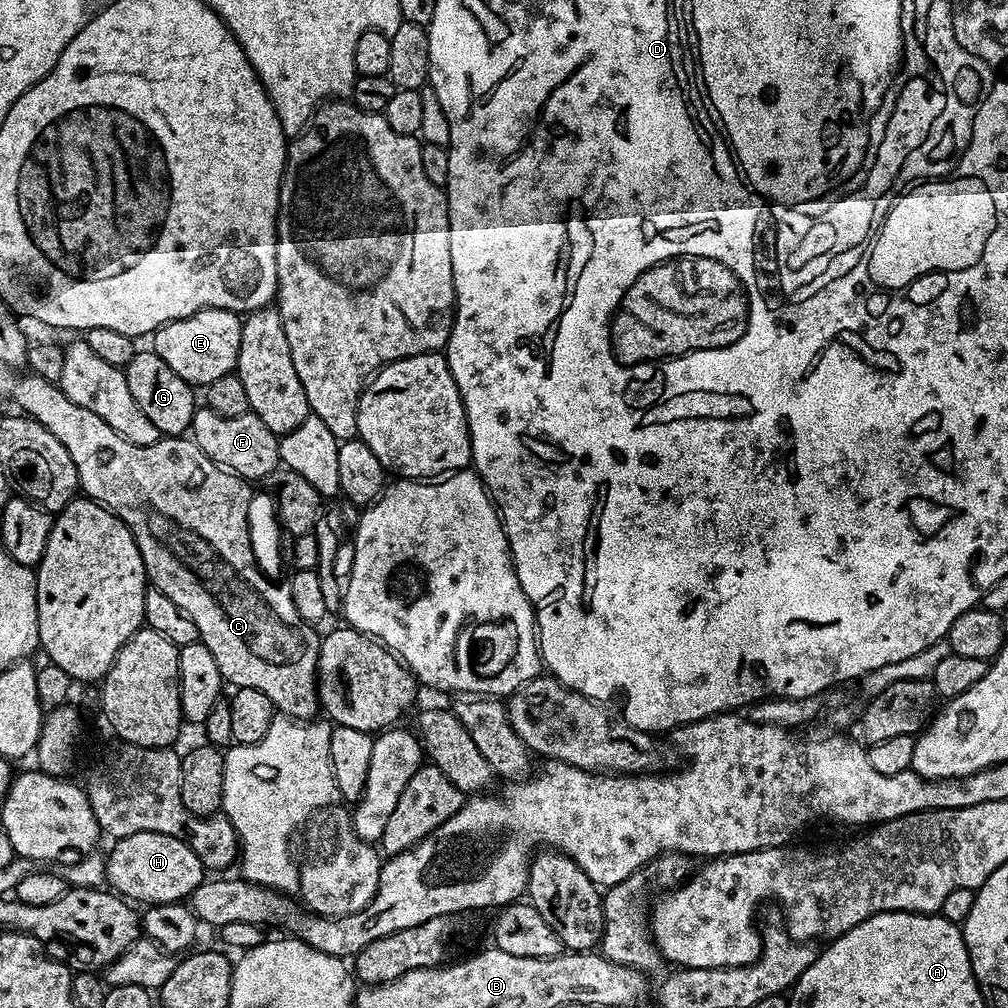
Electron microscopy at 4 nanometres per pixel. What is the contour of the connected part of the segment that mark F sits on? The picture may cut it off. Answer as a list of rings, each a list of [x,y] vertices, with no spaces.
[[[203,406],[197,407],[192,419],[190,436],[202,450],[202,454],[206,454],[206,458],[210,458],[219,468],[225,468],[227,472],[234,473],[234,475],[239,476],[245,482],[253,482],[252,480],[267,481],[272,473],[277,471],[282,464],[280,440],[273,432],[266,430],[266,422],[262,422],[262,418],[258,418],[251,410],[238,418],[222,418],[218,414],[214,414],[214,410]]]

